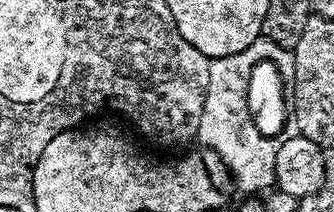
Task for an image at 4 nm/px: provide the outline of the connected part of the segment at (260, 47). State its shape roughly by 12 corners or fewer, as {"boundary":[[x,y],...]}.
{"boundary":[[265,37],[211,58],[197,140],[243,194],[274,185],[280,137],[250,118],[257,63],[274,63],[286,91],[292,49]]}

